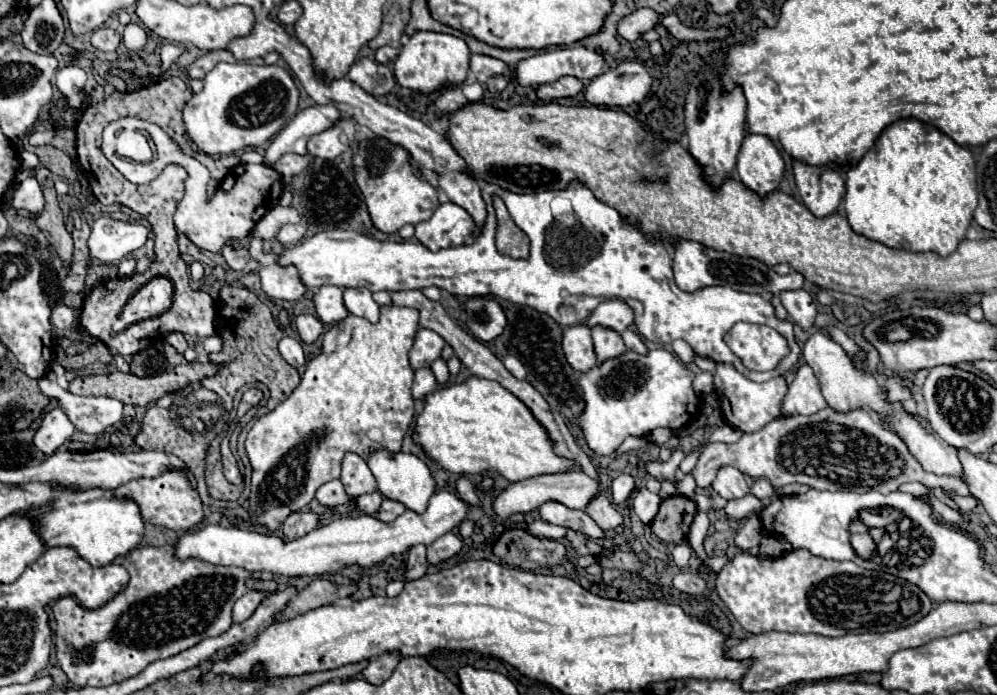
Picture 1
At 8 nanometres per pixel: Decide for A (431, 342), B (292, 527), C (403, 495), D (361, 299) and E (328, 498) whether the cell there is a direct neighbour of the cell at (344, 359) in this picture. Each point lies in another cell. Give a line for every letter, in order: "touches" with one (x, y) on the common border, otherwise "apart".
A: touches (409, 349)
B: touches (289, 515)
C: touches (383, 450)
D: touches (367, 319)
E: touches (324, 483)

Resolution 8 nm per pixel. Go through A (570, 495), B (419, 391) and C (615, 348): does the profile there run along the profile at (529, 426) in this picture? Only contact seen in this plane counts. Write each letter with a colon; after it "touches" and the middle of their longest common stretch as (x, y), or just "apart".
A: touches (544, 474)
B: touches (430, 393)
C: apart

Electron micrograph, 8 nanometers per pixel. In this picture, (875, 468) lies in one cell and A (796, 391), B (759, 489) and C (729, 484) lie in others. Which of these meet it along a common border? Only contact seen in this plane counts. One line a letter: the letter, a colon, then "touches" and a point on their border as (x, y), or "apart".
A: touches (804, 414)
B: touches (766, 479)
C: touches (727, 465)

